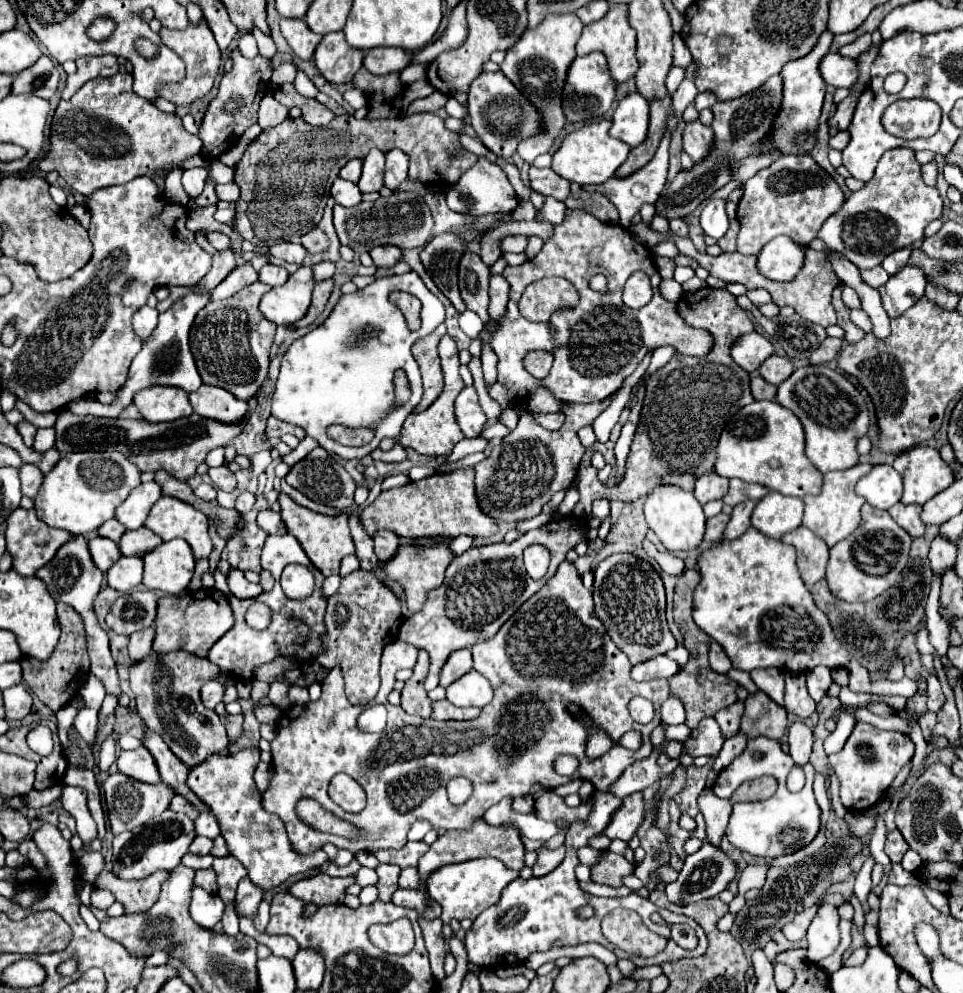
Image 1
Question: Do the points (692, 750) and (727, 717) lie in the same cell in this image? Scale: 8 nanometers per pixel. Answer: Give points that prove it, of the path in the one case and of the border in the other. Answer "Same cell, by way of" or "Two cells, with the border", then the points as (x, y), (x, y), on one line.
Two cells, with the border (714, 717), (716, 719), (716, 722), (718, 722), (718, 724), (720, 725), (723, 734), (723, 739), (725, 739)

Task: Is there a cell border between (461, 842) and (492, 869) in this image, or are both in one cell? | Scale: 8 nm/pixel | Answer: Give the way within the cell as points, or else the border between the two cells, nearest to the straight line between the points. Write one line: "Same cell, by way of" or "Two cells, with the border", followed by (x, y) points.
Two cells, with the border (423, 883), (427, 880), (429, 873), (437, 870), (437, 867), (466, 862), (466, 860), (476, 858), (497, 858), (508, 868), (519, 871)

